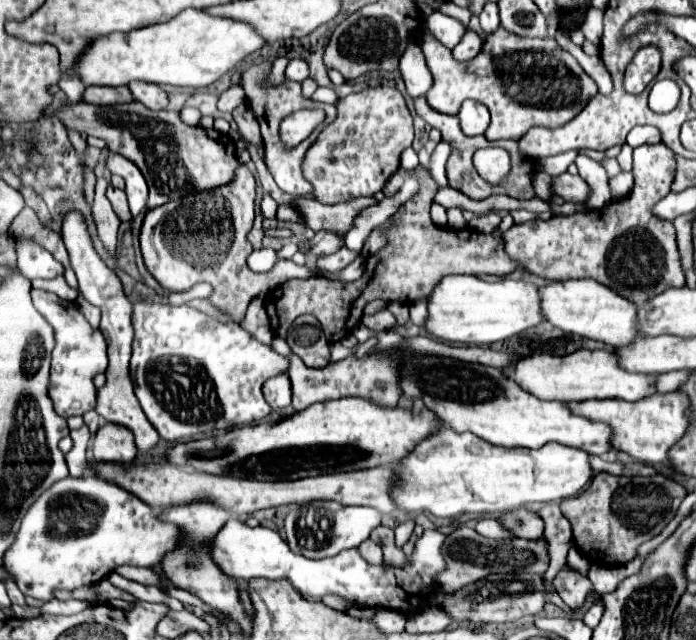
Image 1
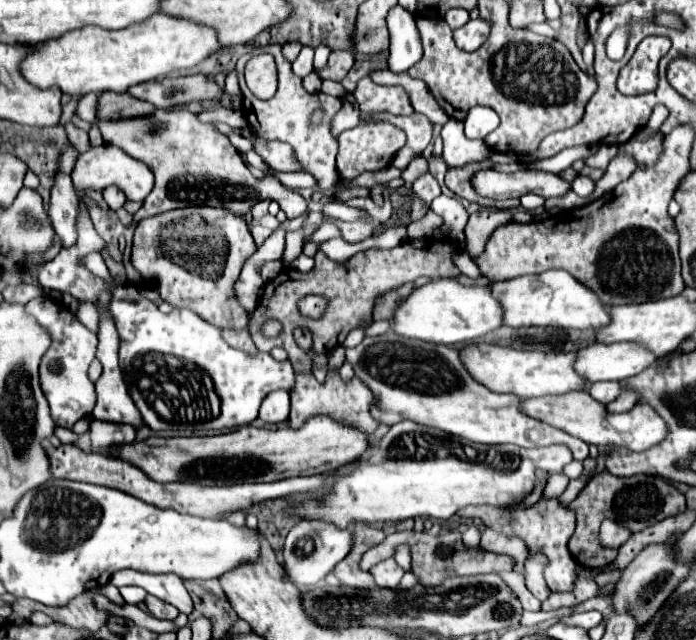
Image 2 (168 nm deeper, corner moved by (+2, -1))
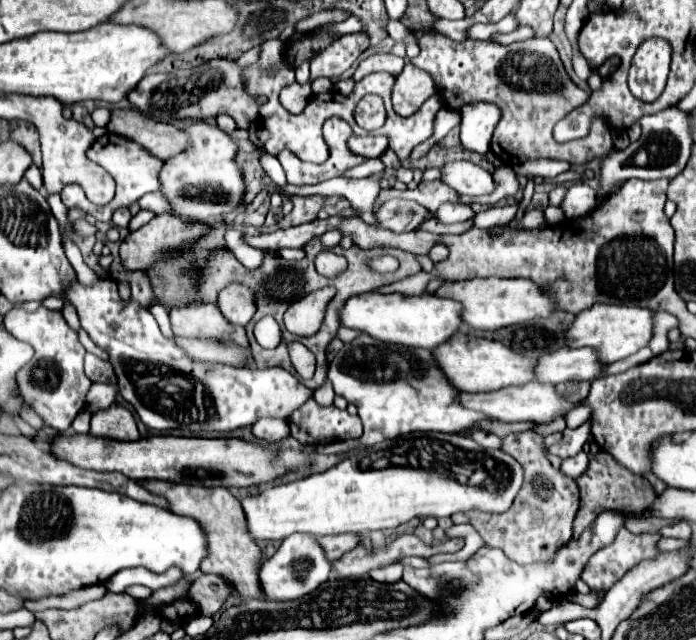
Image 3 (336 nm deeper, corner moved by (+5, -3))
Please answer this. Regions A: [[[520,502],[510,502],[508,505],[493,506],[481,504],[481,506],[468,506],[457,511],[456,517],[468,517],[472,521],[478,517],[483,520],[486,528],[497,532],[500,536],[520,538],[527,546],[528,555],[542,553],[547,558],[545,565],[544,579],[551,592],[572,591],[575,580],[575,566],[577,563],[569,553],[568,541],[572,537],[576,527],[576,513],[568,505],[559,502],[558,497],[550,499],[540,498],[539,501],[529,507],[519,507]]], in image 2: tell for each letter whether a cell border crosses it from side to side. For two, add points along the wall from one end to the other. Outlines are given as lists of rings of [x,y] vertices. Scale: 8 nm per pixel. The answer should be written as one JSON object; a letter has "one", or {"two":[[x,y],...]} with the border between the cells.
{"A":"one"}

